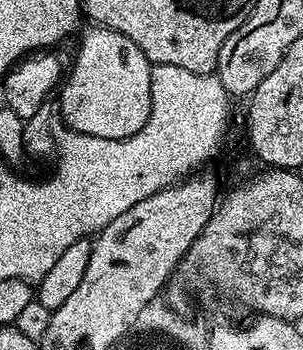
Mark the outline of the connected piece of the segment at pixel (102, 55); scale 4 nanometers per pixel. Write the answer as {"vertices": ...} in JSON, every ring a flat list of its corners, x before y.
{"vertices":[[104,27,90,30,60,86,61,117,76,133,118,141,139,132,151,115,151,63,127,35]]}

